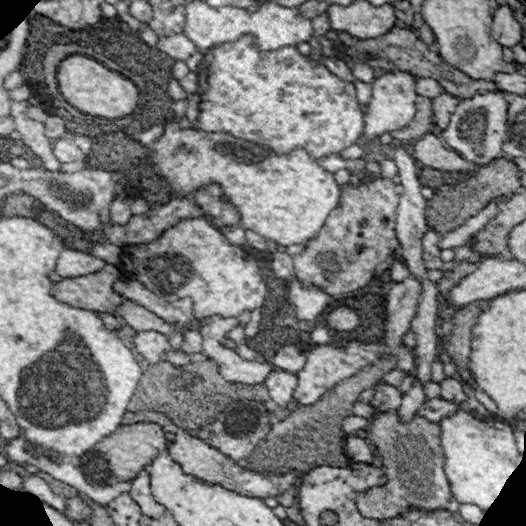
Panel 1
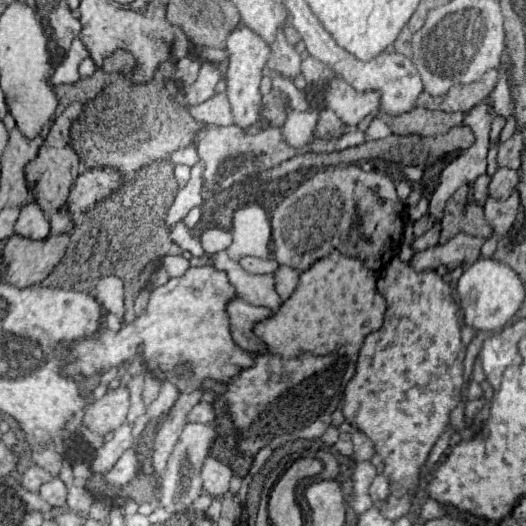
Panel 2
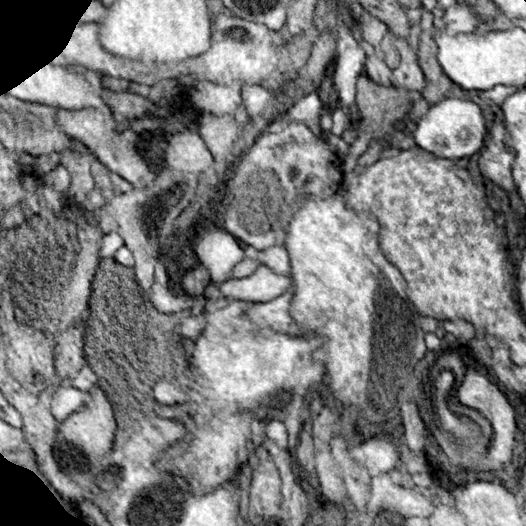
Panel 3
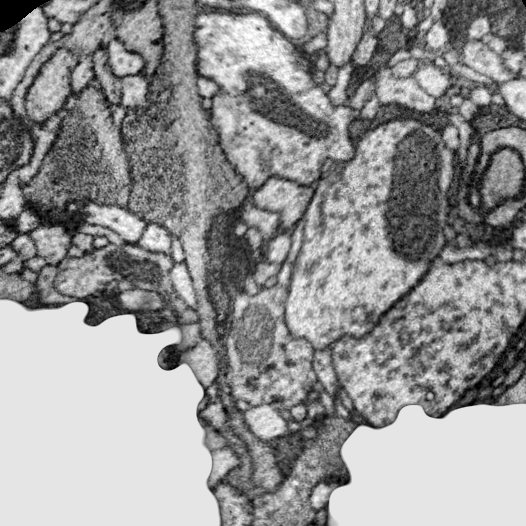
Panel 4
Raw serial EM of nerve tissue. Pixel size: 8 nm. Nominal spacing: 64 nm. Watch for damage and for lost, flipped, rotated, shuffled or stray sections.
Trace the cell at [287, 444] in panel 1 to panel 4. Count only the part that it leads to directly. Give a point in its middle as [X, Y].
[91, 162]

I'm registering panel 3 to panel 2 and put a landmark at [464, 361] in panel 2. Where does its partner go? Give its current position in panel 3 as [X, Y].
[473, 186]

